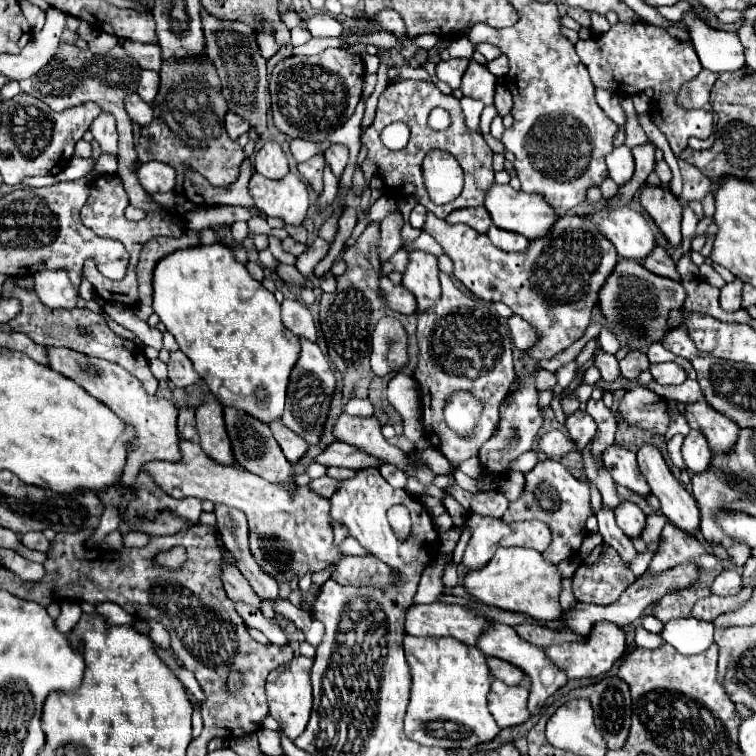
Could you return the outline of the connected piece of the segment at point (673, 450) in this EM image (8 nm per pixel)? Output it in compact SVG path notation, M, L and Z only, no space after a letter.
M674 435L672 441L668 441L668 455L672 459L672 463L684 471L686 465L684 465L684 459L682 459L682 453L680 453L680 447L682 447L682 441L684 441L684 435Z

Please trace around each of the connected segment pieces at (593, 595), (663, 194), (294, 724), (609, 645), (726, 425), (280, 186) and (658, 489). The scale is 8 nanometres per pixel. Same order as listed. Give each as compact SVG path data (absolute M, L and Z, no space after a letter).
M603 542L593 549L574 573L572 591L582 603L610 605L618 601L622 591L634 581L634 573L626 563L622 563L620 555Z
M646 185L640 193L642 207L650 213L654 223L662 229L672 247L678 247L682 241L680 221L682 221L682 205L678 197L660 185Z
M296 655L286 667L276 669L268 675L266 681L266 693L268 693L268 705L270 705L270 715L280 723L282 733L294 741L304 729L310 719L312 711L312 683L310 683L310 667L312 659Z
M598 623L588 635L586 643L570 643L570 647L548 647L546 655L560 667L570 679L596 679L606 675L616 661L626 653L626 633L614 623Z
M704 399L696 403L686 403L684 417L692 429L706 435L712 453L730 449L738 439L740 427L734 421L726 419L722 413L714 411Z
M254 173L250 179L250 195L256 207L268 217L278 217L286 225L302 225L308 211L308 191L300 177L288 173L280 181L272 181Z
M644 445L638 453L640 473L646 477L650 491L660 499L662 513L688 537L698 537L700 531L700 511L694 497L684 489L684 485L670 473L662 453Z

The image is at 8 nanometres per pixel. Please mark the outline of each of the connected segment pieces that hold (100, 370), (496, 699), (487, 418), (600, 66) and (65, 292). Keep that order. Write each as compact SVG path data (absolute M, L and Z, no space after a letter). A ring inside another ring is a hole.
M50 347L46 351L48 351L50 367L54 371L76 381L92 397L96 397L98 401L108 405L124 423L128 423L136 429L136 441L132 443L134 449L130 449L128 463L124 467L124 475L122 475L124 487L134 487L142 465L148 463L148 461L154 461L154 459L180 461L182 459L180 437L178 437L178 427L176 427L178 409L174 407L172 401L156 397L156 395L148 395L144 391L142 383L134 375L126 373L124 367L118 367L116 363L110 363L106 359L88 357L88 355L82 355L78 351L70 351L70 349L64 349L64 347Z
M492 679L490 689L490 713L494 715L496 723L504 727L516 727L530 719L530 711L526 707L528 703L528 689L516 685L510 687L498 679Z
M440 273L440 283L442 283L442 297L440 303L434 305L430 311L424 311L418 315L418 347L420 347L420 363L414 373L414 379L420 387L422 395L422 425L424 425L424 435L442 453L448 453L448 459L458 465L468 457L476 457L481 446L492 436L496 425L499 422L498 408L502 399L508 393L508 385L514 381L516 373L512 367L512 341L508 335L508 327L500 323L500 319L492 311L492 303L480 301L476 297L470 297L464 293L458 285L454 285L452 277L446 273ZM452 391L470 391L476 399L483 405L483 413L476 425L470 439L459 437L450 431L450 427L444 421L444 401Z
M636 21L636 23L616 23L602 37L592 37L588 41L578 41L576 51L590 71L592 83L596 87L604 87L612 93L634 95L644 89L654 89L654 107L650 115L652 123L666 135L672 151L680 155L688 145L690 137L708 139L712 133L712 115L710 113L690 113L676 105L676 93L682 83L694 79L702 65L698 63L698 55L694 55L694 47L690 43L682 43L672 37L666 29Z
M38 271L34 275L40 301L52 309L74 309L78 303L78 289L70 283L66 271Z

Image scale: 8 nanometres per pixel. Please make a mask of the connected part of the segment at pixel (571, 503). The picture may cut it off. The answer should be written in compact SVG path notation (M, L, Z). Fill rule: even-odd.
M556 459L540 461L532 471L524 473L524 477L526 477L526 487L524 487L522 495L514 503L510 503L508 511L502 515L502 521L512 523L512 521L538 519L538 521L546 523L552 531L552 543L544 551L544 557L550 563L560 563L564 559L578 555L580 545L582 545L584 537L588 535L586 519L590 515L594 515L594 511L590 507L590 485L572 477L572 473Z

